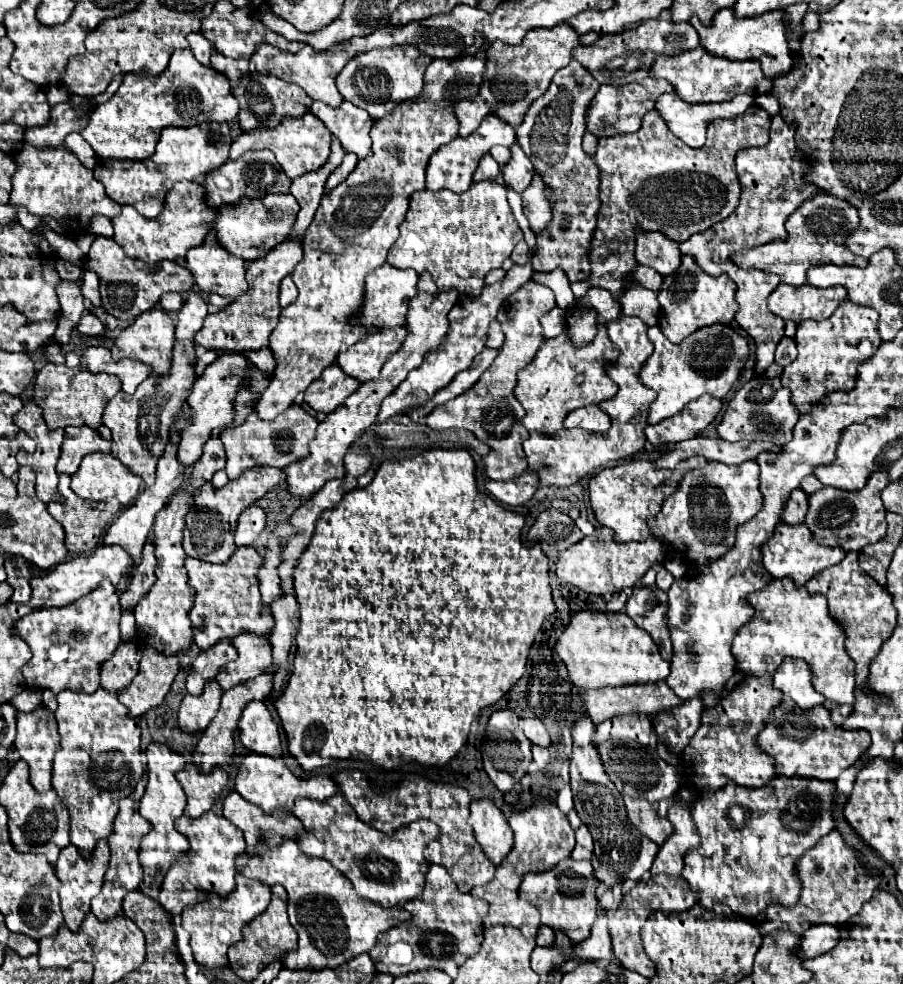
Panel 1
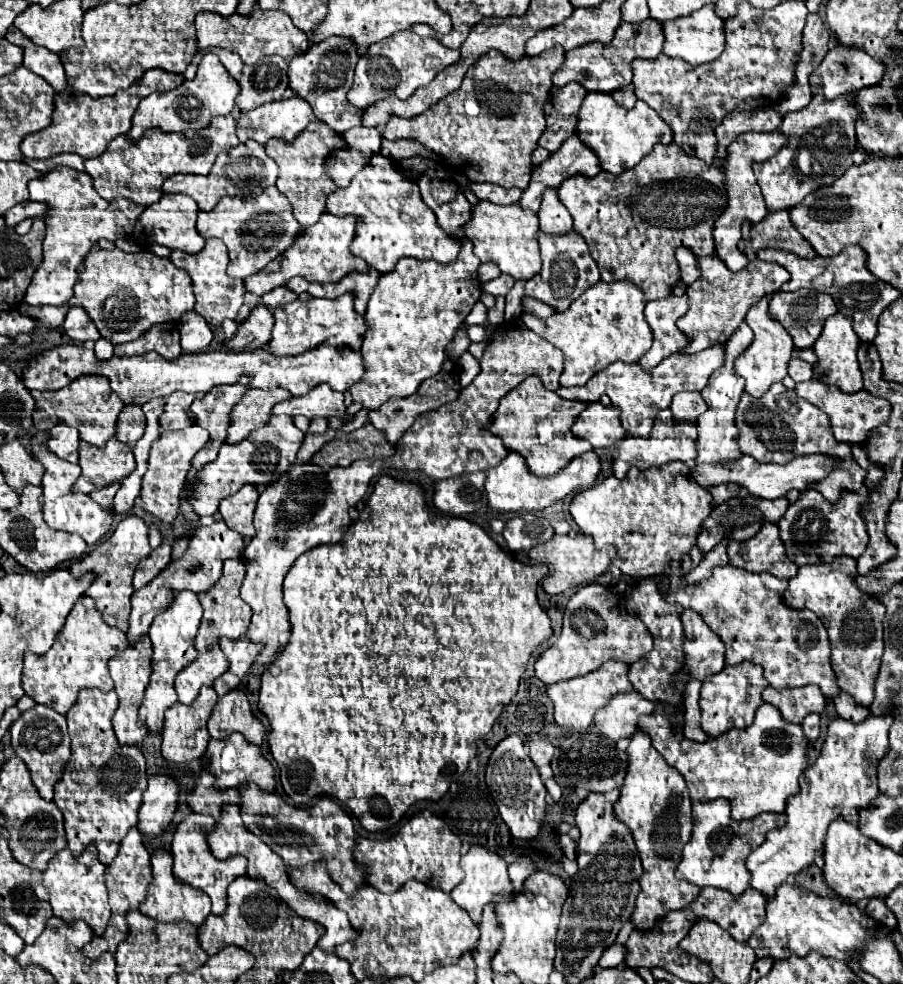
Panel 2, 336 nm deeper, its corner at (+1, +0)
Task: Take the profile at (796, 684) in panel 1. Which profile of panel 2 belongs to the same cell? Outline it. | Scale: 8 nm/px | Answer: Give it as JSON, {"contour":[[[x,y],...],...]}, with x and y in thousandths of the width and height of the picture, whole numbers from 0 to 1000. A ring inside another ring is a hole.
{"contour":[[[849,697],[844,703],[847,714],[863,721],[872,735],[885,735],[896,725],[911,725],[914,708],[907,698],[883,698],[883,700],[860,701]]]}

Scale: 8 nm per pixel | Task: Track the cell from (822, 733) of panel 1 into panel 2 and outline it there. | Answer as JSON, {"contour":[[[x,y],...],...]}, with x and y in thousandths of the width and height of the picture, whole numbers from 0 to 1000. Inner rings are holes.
{"contour":[[[849,714],[841,718],[832,739],[810,741],[805,743],[805,747],[796,747],[794,751],[783,751],[781,755],[770,755],[761,751],[756,743],[745,741],[745,733],[741,729],[725,725],[712,727],[712,731],[708,731],[708,741],[721,749],[723,759],[734,767],[734,771],[756,788],[765,814],[783,816],[792,812],[805,812],[810,816],[810,832],[816,834],[834,832],[845,824],[867,826],[872,812],[880,808],[880,804],[885,804],[885,790],[894,782],[894,753],[889,749],[887,739],[867,733],[863,723]]]}

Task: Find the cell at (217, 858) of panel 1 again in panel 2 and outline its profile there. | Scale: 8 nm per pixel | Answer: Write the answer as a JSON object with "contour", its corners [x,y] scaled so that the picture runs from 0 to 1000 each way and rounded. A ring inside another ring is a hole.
{"contour":[[[212,826],[207,828],[207,832],[203,836],[196,838],[192,855],[189,855],[189,869],[192,869],[192,889],[194,893],[198,893],[200,897],[207,897],[220,905],[225,905],[227,910],[231,910],[236,922],[234,928],[245,930],[251,922],[251,899],[265,891],[271,889],[271,881],[274,881],[274,873],[271,871],[254,871],[249,875],[243,875],[236,871],[236,867],[231,865],[231,859],[227,855],[227,845],[234,842],[238,838],[234,828],[220,828],[220,826]]]}

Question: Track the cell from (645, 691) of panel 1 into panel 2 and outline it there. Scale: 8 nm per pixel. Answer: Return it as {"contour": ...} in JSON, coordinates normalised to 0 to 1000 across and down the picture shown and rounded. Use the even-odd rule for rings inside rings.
{"contour":[[[672,672],[672,674],[668,674],[668,678],[663,678],[663,682],[654,682],[654,686],[646,686],[641,690],[606,696],[604,704],[612,714],[615,735],[621,739],[637,741],[637,743],[654,739],[657,727],[661,725],[661,721],[666,721],[681,704],[701,700],[697,690],[694,690],[694,682],[697,682],[697,676],[685,674],[685,672]]]}

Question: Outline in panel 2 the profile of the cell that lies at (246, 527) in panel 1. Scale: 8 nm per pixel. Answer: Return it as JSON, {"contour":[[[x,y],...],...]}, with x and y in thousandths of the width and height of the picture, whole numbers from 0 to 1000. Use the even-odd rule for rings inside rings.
{"contour":[[[269,493],[260,503],[251,503],[243,513],[243,521],[247,523],[251,536],[267,542],[269,546],[280,546],[280,519],[285,507],[287,501],[280,493]]]}

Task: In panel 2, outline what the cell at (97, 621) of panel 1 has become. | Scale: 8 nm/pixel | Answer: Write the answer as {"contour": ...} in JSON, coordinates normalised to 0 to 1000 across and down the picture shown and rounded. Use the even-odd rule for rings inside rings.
{"contour":[[[90,607],[87,613],[83,613],[79,625],[74,625],[70,641],[65,641],[59,658],[48,668],[37,666],[34,670],[28,670],[30,674],[25,674],[25,702],[39,714],[52,716],[68,727],[74,727],[76,718],[85,712],[90,700],[125,700],[125,690],[121,686],[118,674],[141,655],[141,645],[136,645],[136,641],[132,641],[130,637],[121,637],[114,631],[103,609]]]}

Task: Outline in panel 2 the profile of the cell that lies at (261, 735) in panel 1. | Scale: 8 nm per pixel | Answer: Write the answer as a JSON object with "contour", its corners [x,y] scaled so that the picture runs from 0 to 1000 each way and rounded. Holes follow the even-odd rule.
{"contour":[[[258,704],[247,706],[234,729],[231,729],[231,747],[238,751],[249,751],[258,743],[267,745],[276,755],[289,757],[293,749],[293,739],[282,731],[278,725],[278,716],[269,704]]]}

